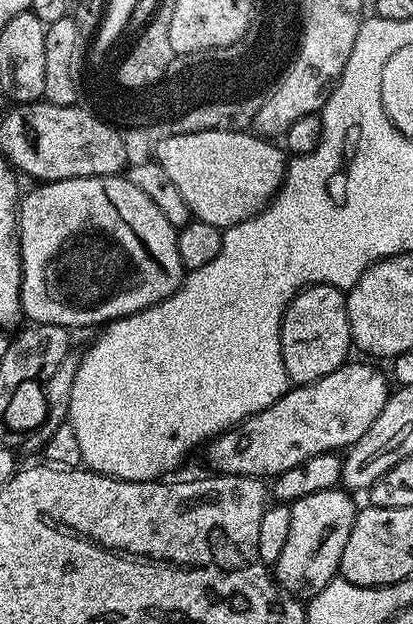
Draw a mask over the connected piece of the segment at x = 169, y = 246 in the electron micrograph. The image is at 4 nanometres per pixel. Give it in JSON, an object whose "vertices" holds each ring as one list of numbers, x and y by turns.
{"vertices":[[102,175,100,177,88,178,68,178,58,179,56,181,45,181,43,184,36,184,36,187,29,192,28,195,21,197,18,202,18,233,20,236,20,263,22,264,22,280,20,281,20,309,23,317,29,323,35,324,37,322,45,322,46,324,54,324,55,326,62,326,65,328,73,328,72,326,96,326,107,324,117,318,124,318,127,314,136,314,139,310,145,310,148,306,154,305,156,302,161,302,164,298,169,298,186,277,186,271,182,260,178,256,178,244,176,243,176,235,178,233,177,227,170,224,170,220,166,220,166,216,162,216,162,212,158,212,158,204,154,204,154,200,150,200,150,196,146,196,146,192,142,192,142,188,134,188,134,184,130,184,127,177]]}

